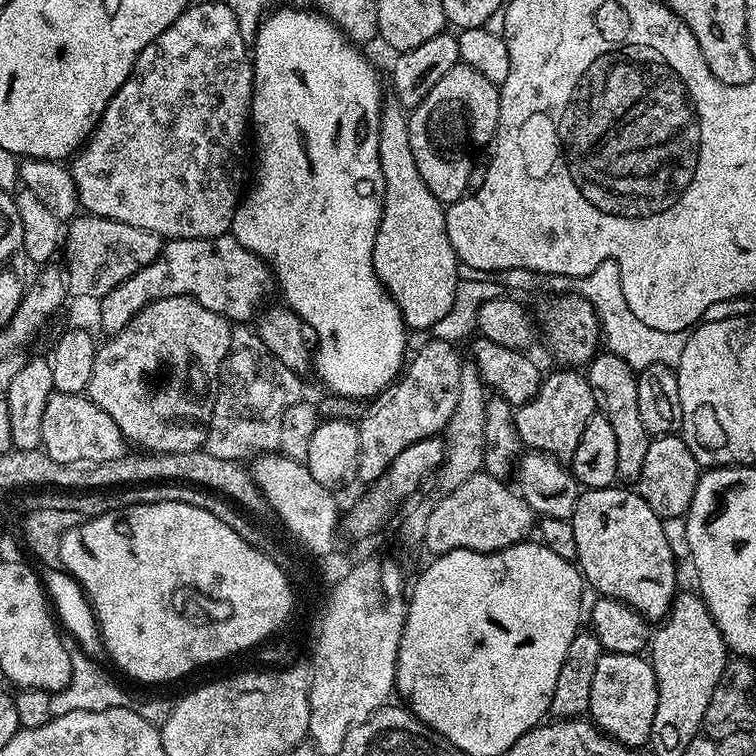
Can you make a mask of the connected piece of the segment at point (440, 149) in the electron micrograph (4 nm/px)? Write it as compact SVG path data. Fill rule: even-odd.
M463 62L446 70L439 82L434 82L434 90L422 98L417 108L411 109L410 150L414 150L414 162L418 162L422 182L426 182L430 194L434 194L441 206L456 204L469 195L468 183L476 168L476 155L493 143L499 109L499 87Z

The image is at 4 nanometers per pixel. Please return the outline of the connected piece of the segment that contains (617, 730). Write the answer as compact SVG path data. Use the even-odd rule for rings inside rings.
M605 652L594 669L594 686L590 689L587 715L592 723L627 748L644 748L652 738L654 710L658 710L658 682L651 659Z

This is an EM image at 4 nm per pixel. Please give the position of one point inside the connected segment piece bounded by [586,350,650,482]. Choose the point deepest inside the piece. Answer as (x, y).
(612, 381)

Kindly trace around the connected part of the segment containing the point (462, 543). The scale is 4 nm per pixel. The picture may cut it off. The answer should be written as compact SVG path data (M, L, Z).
M481 470L466 478L458 490L440 496L428 515L423 547L428 547L432 554L467 548L475 552L501 552L504 548L525 543L531 537L528 535L534 532L534 513L519 491L508 489L504 484L507 483L503 479Z

